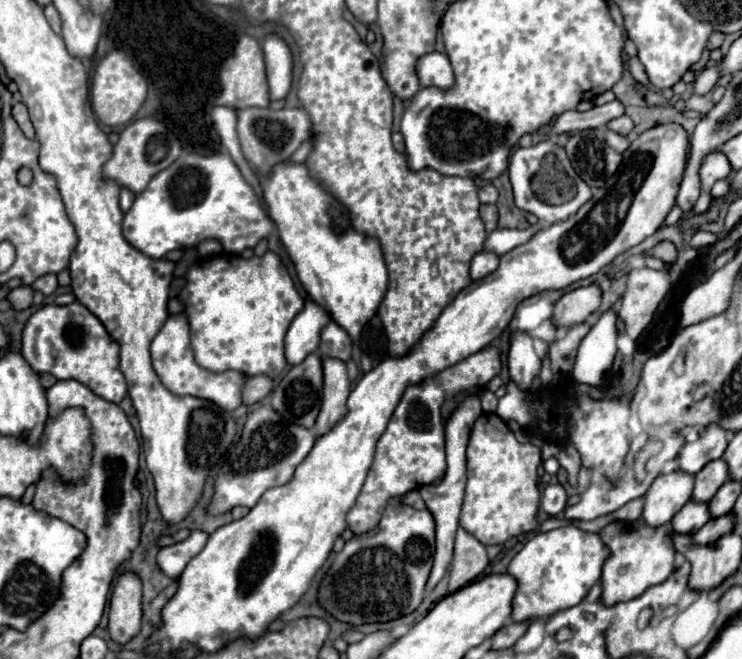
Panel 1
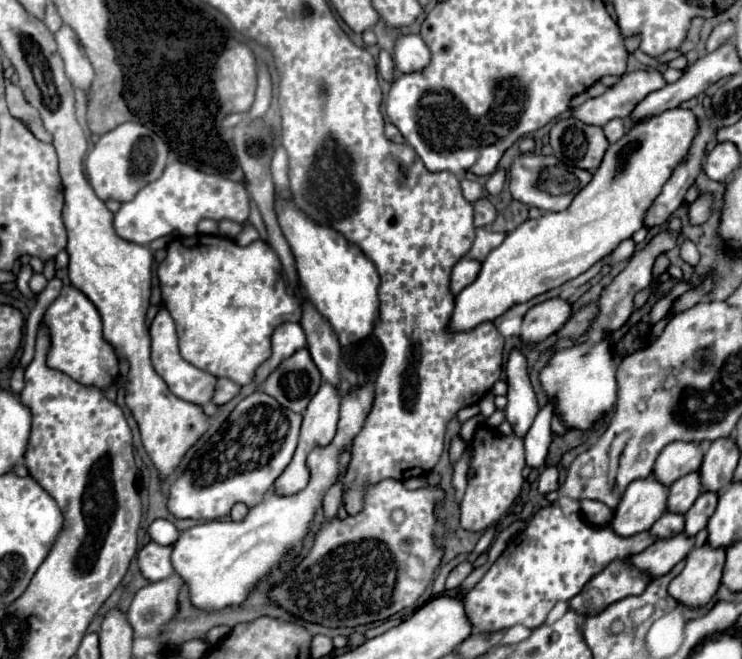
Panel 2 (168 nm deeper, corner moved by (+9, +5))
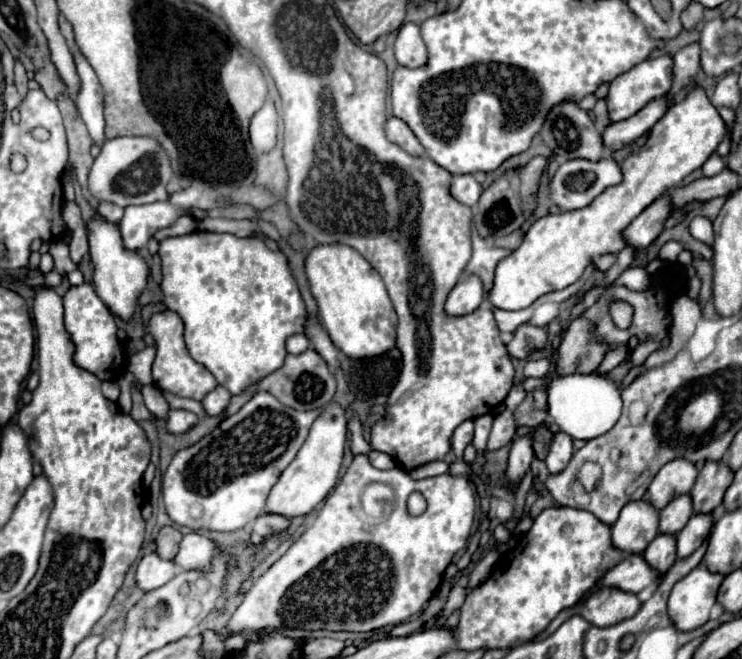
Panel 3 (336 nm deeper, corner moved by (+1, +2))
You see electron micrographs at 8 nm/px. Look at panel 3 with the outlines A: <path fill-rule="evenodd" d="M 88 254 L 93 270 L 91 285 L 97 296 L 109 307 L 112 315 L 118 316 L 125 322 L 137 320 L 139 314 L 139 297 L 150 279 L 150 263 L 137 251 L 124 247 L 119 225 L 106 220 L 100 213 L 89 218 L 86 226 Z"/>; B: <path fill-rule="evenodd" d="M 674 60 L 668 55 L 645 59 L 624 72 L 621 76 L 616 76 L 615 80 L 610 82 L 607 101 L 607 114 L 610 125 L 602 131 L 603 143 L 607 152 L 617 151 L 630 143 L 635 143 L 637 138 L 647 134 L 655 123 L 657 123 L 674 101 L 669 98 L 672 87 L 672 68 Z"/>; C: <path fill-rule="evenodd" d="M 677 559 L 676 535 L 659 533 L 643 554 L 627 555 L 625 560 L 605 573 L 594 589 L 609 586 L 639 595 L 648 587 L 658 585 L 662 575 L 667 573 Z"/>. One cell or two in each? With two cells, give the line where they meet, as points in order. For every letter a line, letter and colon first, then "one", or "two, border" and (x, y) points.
A: one
B: two, border (668, 96), (655, 97), (629, 117), (610, 124)
C: two, border (642, 554), (644, 559), (662, 574)

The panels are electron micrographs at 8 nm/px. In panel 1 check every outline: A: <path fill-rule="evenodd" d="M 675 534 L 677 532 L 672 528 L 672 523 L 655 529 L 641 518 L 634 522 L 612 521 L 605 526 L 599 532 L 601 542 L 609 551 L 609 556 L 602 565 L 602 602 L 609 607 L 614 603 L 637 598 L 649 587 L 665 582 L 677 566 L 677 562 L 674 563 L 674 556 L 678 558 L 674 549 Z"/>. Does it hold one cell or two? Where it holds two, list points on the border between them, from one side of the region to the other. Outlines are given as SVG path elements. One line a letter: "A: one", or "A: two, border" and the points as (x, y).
A: one

